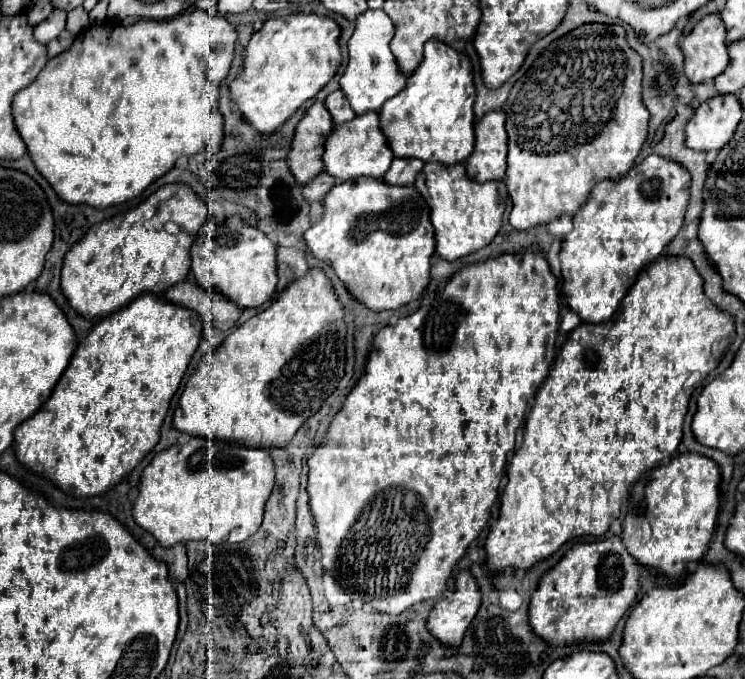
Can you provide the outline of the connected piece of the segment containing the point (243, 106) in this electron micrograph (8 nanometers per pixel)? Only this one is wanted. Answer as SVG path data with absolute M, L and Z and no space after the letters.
M298 12L264 22L246 46L242 74L228 82L230 100L236 102L242 118L254 124L254 130L260 134L276 132L336 74L342 62L338 36L338 24L332 18L318 14Z

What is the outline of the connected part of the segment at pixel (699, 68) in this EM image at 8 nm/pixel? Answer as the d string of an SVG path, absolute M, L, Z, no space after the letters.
M718 14L702 18L680 44L684 54L686 78L700 84L716 78L728 66L726 28Z

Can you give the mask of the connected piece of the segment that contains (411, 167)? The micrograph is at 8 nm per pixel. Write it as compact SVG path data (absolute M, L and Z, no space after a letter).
M394 158L392 166L384 174L382 182L390 186L412 186L416 180L416 174L422 170L424 162L414 158Z

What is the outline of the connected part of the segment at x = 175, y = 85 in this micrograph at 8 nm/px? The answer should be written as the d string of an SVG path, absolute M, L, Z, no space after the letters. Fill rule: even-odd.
M192 10L186 14L180 14L172 20L164 20L164 22L156 22L156 20L138 20L132 26L120 26L114 20L108 20L102 26L90 26L86 32L82 32L74 44L62 52L60 56L52 58L46 62L46 66L42 68L42 72L38 74L38 78L24 90L20 90L14 96L12 102L12 116L14 116L14 124L16 130L22 138L22 142L28 148L28 156L32 158L36 170L48 180L48 184L54 188L54 192L58 194L58 198L62 198L62 202L74 202L74 204L88 204L94 206L98 210L104 210L108 206L116 206L122 204L126 200L136 198L146 186L150 186L156 178L164 176L182 156L192 156L202 152L206 146L210 144L220 144L224 138L224 120L222 114L216 112L216 98L218 98L218 88L210 88L210 86L220 86L222 82L218 82L218 60L216 54L222 52L222 46L226 46L226 50L234 50L234 40L236 40L236 32L232 30L232 24L226 22L224 18L212 16L206 10ZM126 54L136 54L140 56L138 60L126 60Z

